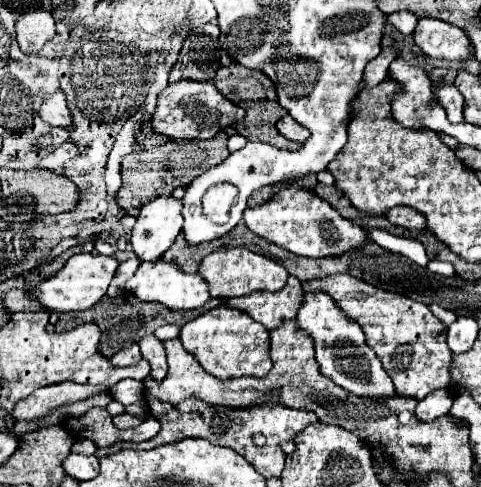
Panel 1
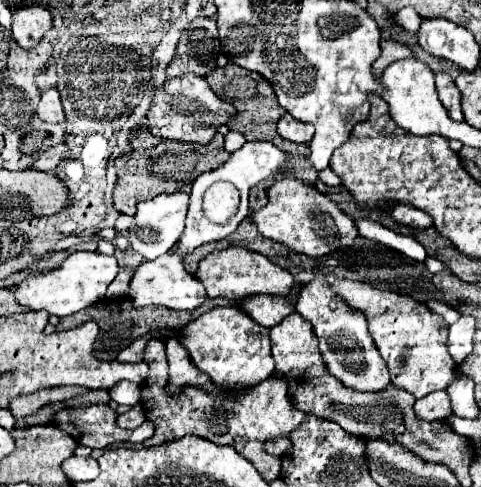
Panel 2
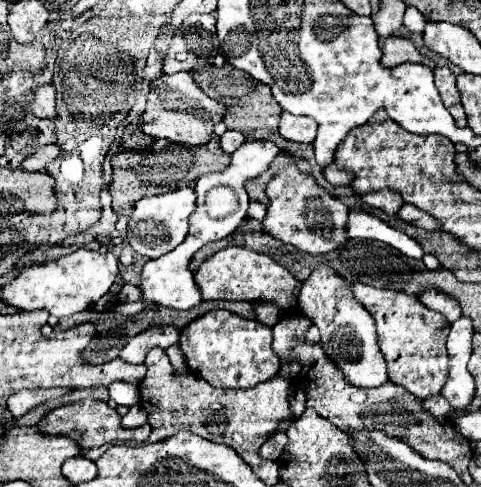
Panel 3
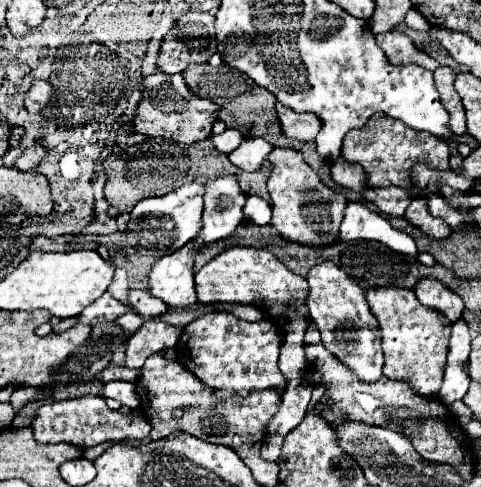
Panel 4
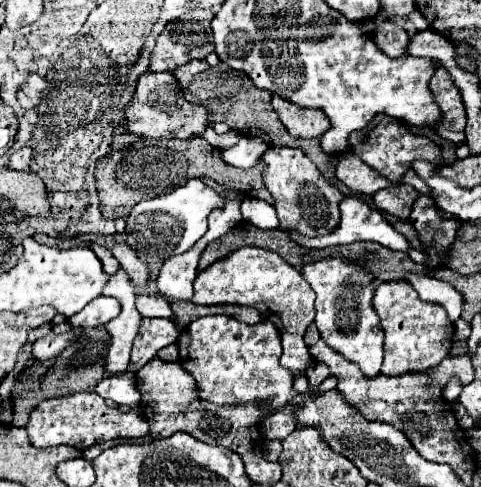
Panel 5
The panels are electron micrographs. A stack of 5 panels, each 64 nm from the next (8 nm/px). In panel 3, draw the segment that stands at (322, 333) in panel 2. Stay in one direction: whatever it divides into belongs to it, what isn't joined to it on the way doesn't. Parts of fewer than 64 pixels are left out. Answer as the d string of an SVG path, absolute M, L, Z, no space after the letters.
M322 264L308 276L300 290L298 308L304 316L310 316L310 320L320 328L322 348L328 350L328 356L332 356L332 360L336 360L336 366L344 372L344 376L348 376L348 382L360 388L374 388L384 384L386 366L384 356L378 348L374 318L362 302L350 296L350 288L332 266Z

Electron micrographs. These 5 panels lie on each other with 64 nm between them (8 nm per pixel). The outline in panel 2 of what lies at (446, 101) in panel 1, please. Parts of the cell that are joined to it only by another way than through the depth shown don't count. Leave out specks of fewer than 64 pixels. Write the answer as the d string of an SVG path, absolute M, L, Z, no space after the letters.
M446 72L436 74L436 90L438 90L440 102L448 110L450 118L456 120L456 122L462 122L464 114L462 114L462 108L460 108L460 92L458 92L454 80L450 78L450 74L446 74Z

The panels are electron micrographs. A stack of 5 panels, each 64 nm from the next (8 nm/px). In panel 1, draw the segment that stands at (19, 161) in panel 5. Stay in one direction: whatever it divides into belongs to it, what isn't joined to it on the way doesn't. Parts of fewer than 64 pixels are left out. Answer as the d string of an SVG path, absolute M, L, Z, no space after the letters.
M64 142L64 144L58 146L52 154L48 154L38 166L44 168L44 170L52 170L52 172L60 174L60 172L62 172L62 166L64 166L68 160L72 160L74 156L76 156L76 146L70 144L70 142Z

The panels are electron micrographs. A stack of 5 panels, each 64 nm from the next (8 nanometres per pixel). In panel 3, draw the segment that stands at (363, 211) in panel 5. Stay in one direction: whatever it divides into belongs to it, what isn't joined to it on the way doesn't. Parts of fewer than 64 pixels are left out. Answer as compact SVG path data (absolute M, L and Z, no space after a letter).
M352 210L348 214L346 232L348 232L348 238L364 238L364 240L384 242L384 244L396 248L398 252L402 252L410 258L422 258L424 256L424 252L416 240L412 240L410 236L406 236L400 230L390 228L378 216L372 216L372 214L362 212L362 210Z

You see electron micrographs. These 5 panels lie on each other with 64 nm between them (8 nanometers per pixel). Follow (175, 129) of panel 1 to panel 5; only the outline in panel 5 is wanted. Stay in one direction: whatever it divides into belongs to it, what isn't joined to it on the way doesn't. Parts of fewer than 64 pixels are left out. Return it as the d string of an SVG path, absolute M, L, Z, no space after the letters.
M146 72L136 82L136 92L130 104L126 106L126 128L136 136L146 138L180 138L188 140L192 136L200 136L208 126L206 108L194 106L180 96L180 86L170 72L154 74Z

